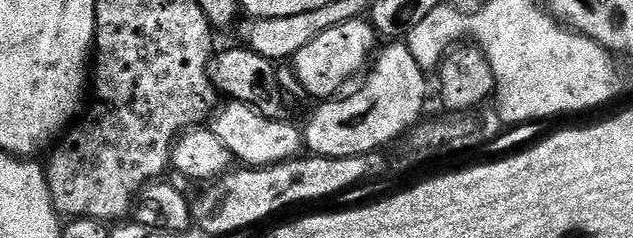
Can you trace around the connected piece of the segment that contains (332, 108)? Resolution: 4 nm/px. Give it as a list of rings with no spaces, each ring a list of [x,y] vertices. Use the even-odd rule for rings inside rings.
[[[403,41],[385,46],[388,47],[375,55],[370,69],[363,75],[364,83],[353,94],[321,101],[308,123],[302,126],[302,142],[309,155],[338,158],[383,151],[395,138],[403,134],[405,137],[420,125],[428,102],[429,75]]]

